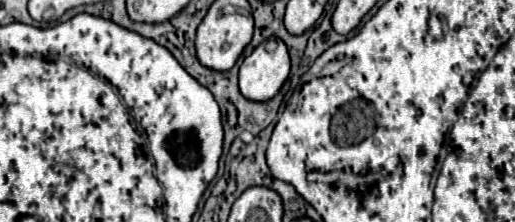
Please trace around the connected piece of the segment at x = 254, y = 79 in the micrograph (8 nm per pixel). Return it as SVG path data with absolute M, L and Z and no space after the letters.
M281 38L263 40L239 68L239 90L245 98L265 102L273 98L289 76L289 52Z

